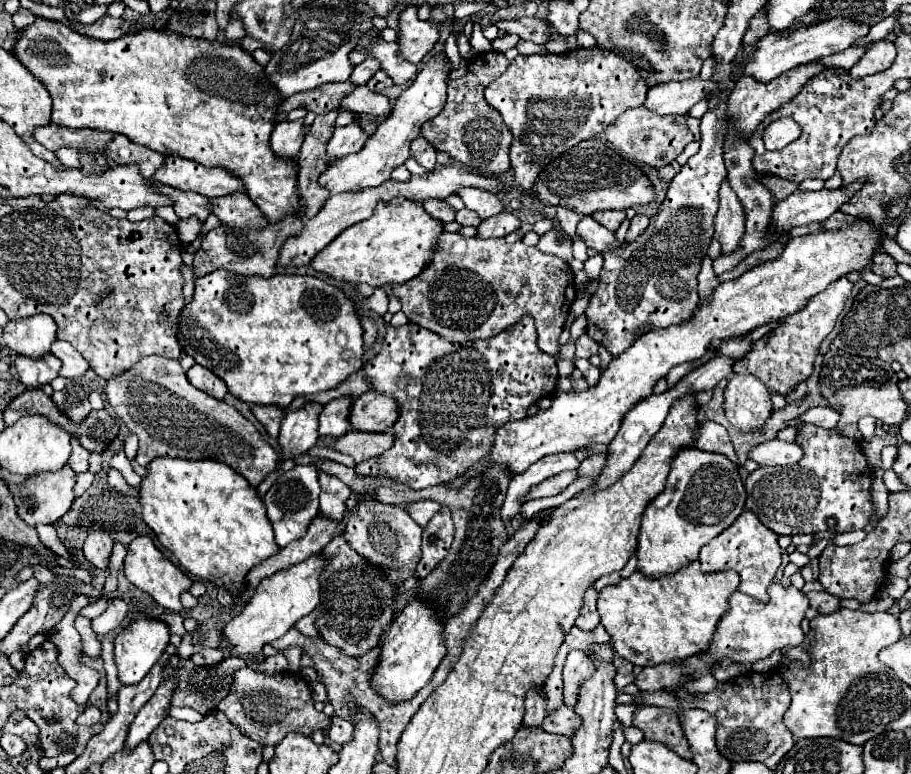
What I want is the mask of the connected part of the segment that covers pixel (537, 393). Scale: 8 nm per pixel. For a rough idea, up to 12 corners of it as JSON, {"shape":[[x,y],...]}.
{"shape":[[530,316],[490,340],[386,324],[364,366],[414,490],[460,478],[556,390]]}

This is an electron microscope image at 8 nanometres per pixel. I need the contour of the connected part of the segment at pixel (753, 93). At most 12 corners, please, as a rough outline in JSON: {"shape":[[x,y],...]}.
{"shape":[[820,62],[792,68],[768,84],[740,76],[728,100],[728,124],[750,136],[792,100]]}

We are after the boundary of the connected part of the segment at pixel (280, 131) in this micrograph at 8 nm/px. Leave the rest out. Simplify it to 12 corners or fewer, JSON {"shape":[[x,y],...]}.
{"shape":[[284,120],[272,132],[278,156],[296,156],[306,136],[306,122]]}

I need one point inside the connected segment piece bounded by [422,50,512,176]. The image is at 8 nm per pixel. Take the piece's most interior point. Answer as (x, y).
(472, 132)

